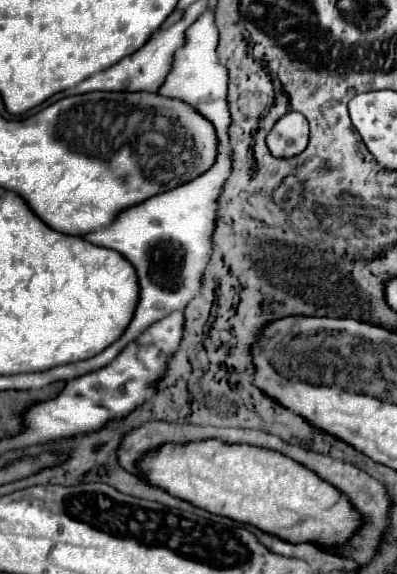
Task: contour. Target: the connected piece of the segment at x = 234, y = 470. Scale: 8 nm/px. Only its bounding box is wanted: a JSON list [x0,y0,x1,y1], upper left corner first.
[141,440,359,544]

